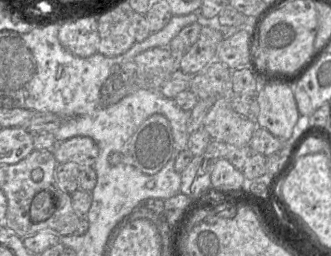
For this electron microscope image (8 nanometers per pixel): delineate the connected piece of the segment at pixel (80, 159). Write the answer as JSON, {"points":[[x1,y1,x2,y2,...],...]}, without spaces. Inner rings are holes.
{"points":[[75,136,58,142,52,152,58,163,75,163,79,167,93,167,99,156,99,147,88,136]]}

